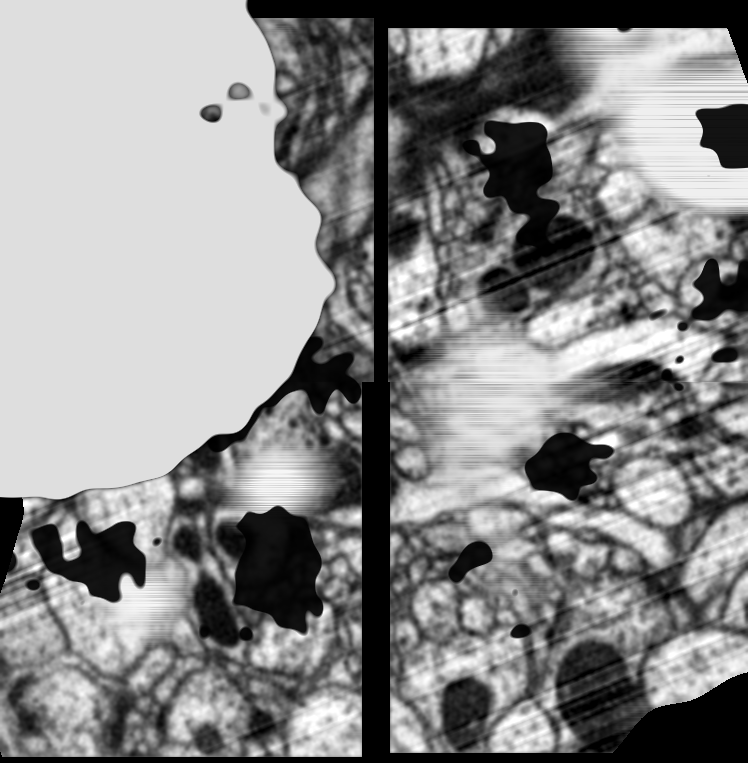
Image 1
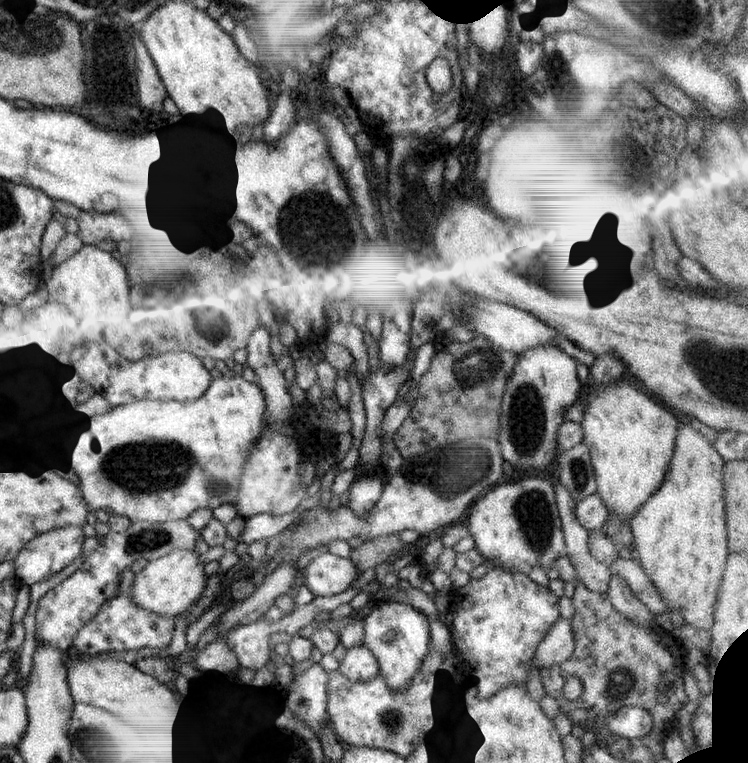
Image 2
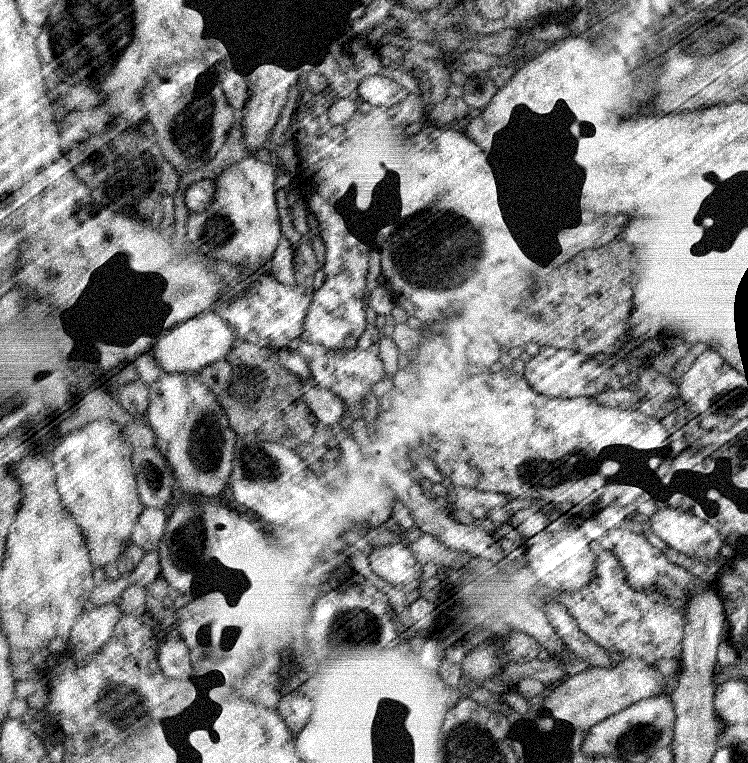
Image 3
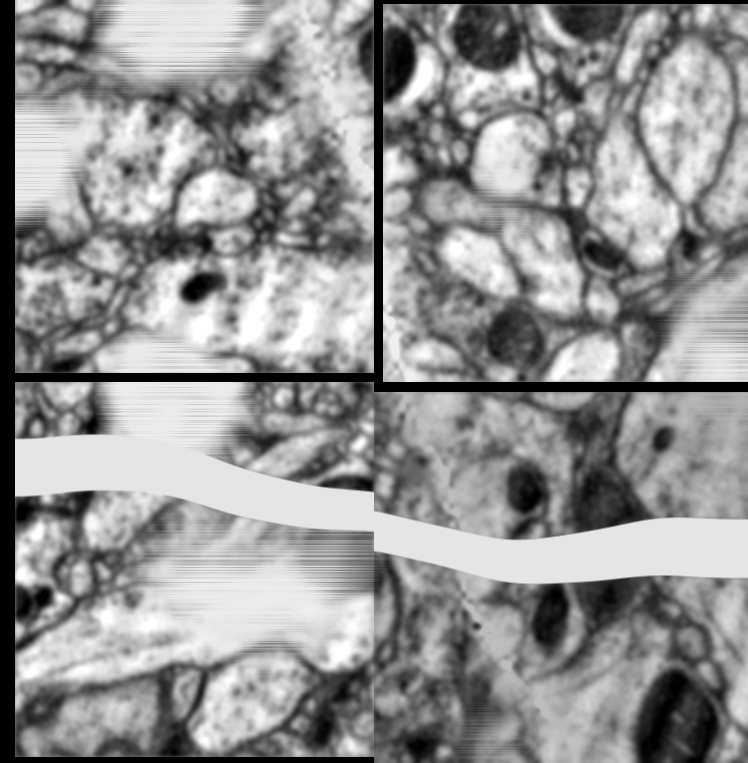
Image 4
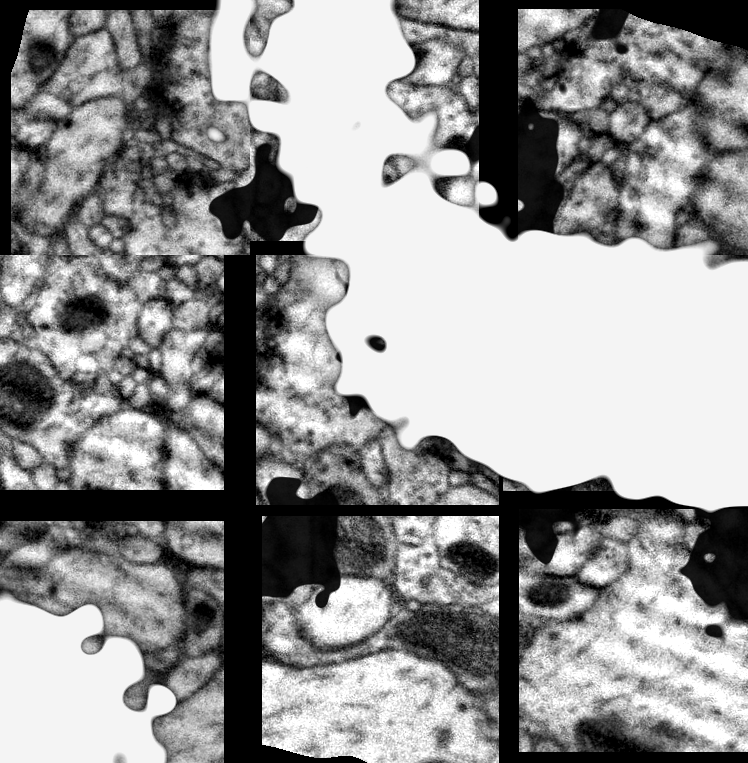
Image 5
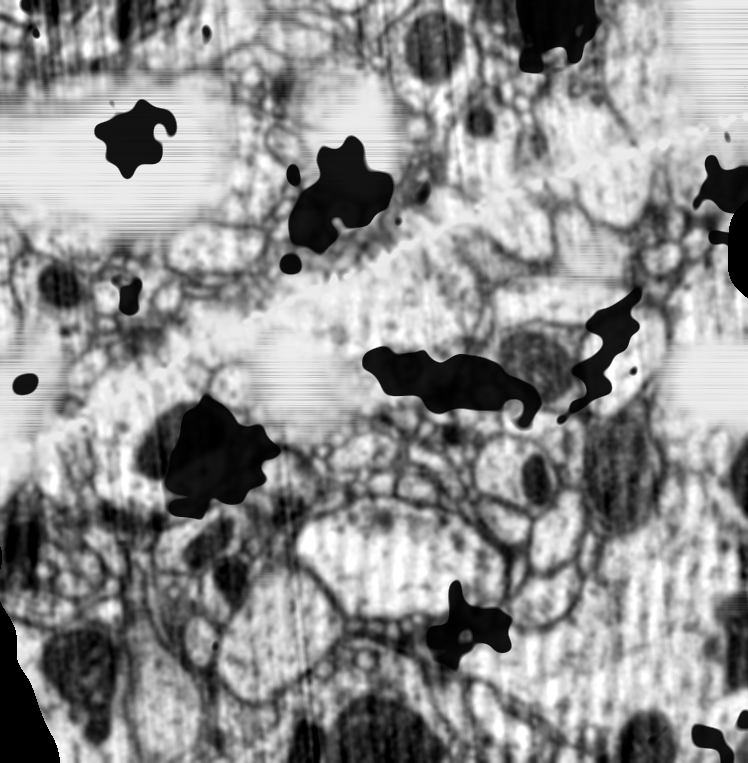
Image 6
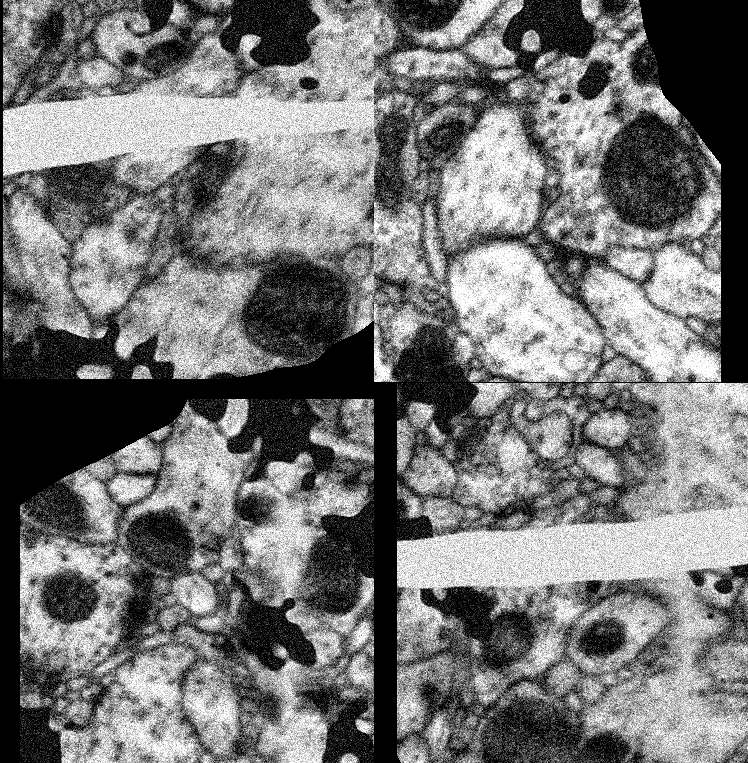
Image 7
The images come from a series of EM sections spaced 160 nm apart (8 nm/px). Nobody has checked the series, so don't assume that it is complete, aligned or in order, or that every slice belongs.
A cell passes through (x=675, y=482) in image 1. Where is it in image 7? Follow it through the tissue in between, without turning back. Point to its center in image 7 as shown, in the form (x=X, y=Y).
(x=210, y=700)

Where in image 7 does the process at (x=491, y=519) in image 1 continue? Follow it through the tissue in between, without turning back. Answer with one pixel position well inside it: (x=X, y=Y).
(x=597, y=461)

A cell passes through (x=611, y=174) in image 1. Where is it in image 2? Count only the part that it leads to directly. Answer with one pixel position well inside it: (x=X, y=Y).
(x=92, y=282)

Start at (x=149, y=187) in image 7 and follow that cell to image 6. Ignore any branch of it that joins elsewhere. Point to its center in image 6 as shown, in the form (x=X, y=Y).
(x=554, y=537)

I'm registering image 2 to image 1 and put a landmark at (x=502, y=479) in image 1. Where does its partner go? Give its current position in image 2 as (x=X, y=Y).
(x=294, y=526)

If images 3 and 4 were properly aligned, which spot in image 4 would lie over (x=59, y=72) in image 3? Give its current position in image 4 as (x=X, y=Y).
(x=703, y=696)

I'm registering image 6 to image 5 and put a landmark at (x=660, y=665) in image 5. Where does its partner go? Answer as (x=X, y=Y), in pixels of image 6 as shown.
(x=642, y=678)

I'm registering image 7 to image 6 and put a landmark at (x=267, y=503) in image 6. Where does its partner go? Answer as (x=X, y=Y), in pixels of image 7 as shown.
(x=390, y=215)

